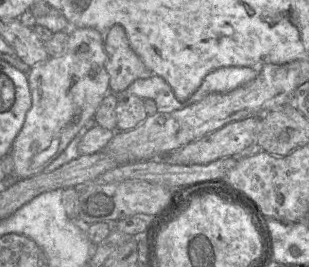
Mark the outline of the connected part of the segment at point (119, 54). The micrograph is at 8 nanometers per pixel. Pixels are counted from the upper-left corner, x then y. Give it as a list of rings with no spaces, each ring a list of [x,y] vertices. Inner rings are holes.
[[[114,25],[105,33],[104,49],[112,93],[118,95],[135,80],[154,75],[130,47],[125,29],[121,25]]]

